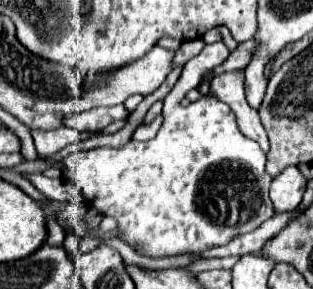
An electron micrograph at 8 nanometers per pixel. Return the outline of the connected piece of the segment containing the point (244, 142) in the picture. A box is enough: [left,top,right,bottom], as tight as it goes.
[63,85,275,259]

